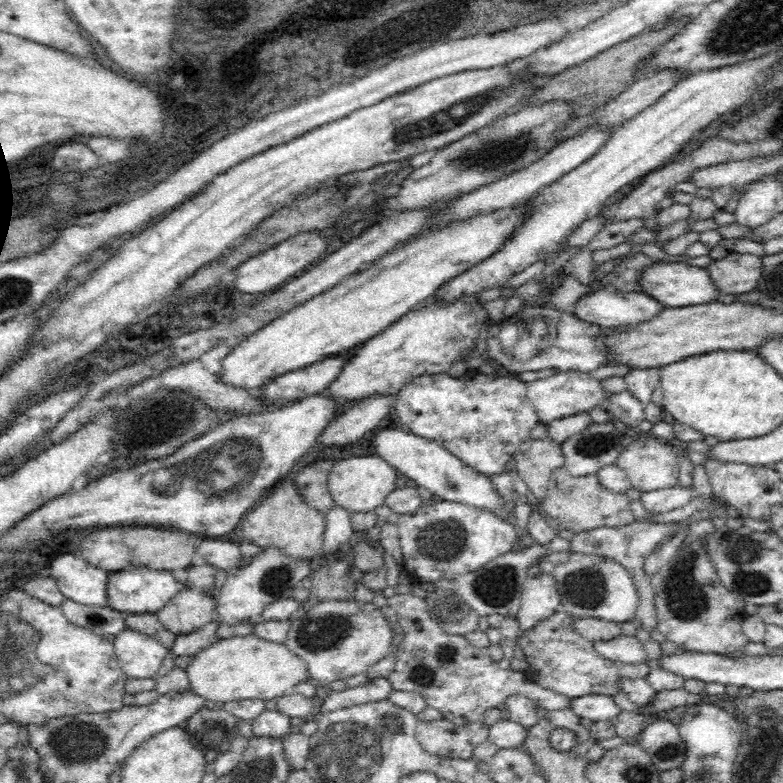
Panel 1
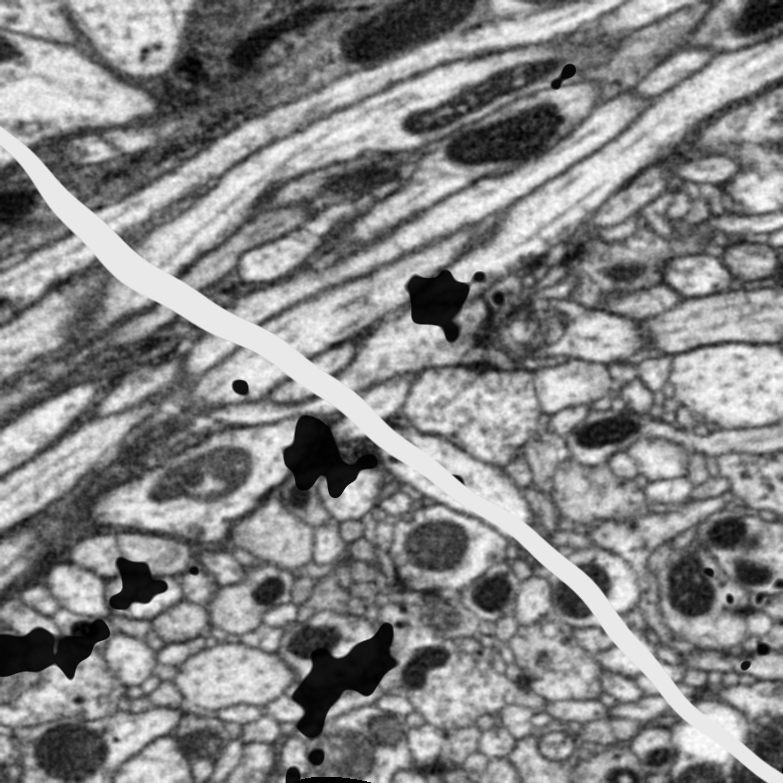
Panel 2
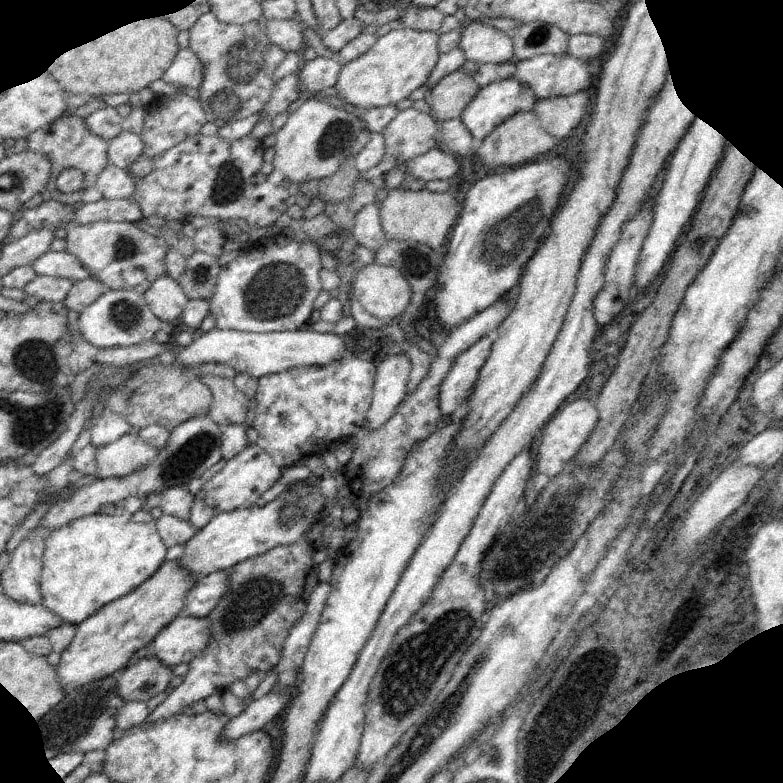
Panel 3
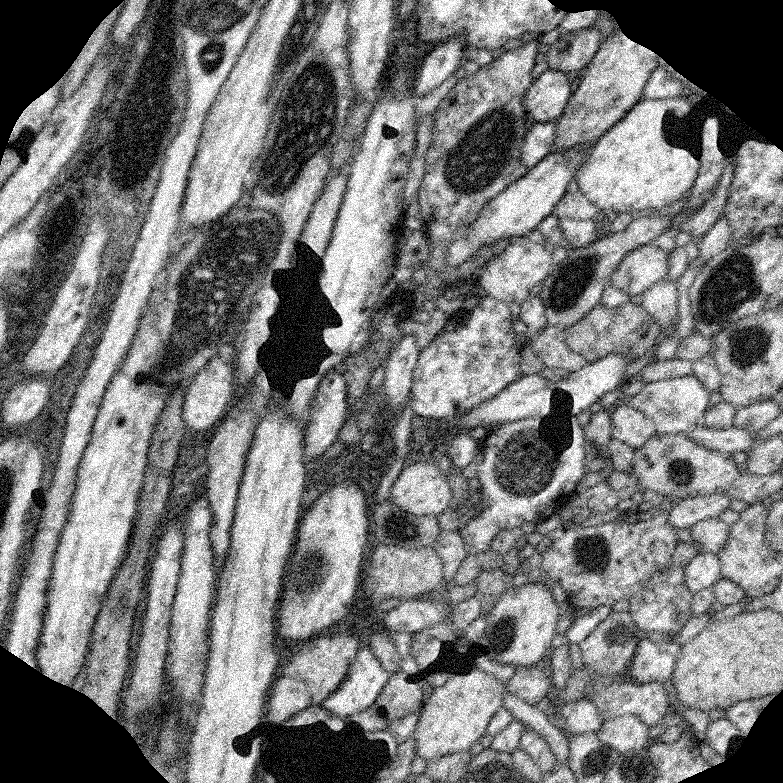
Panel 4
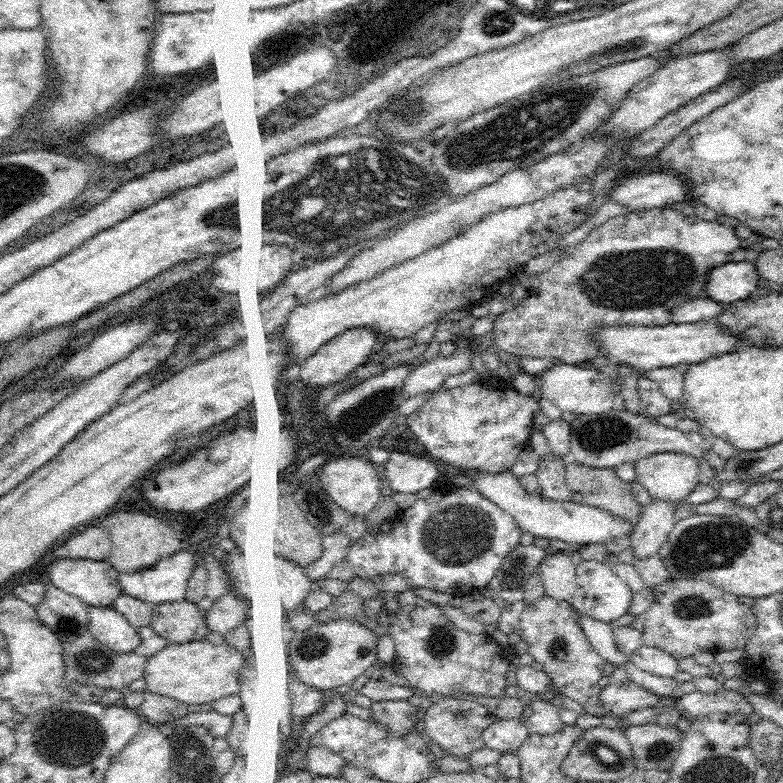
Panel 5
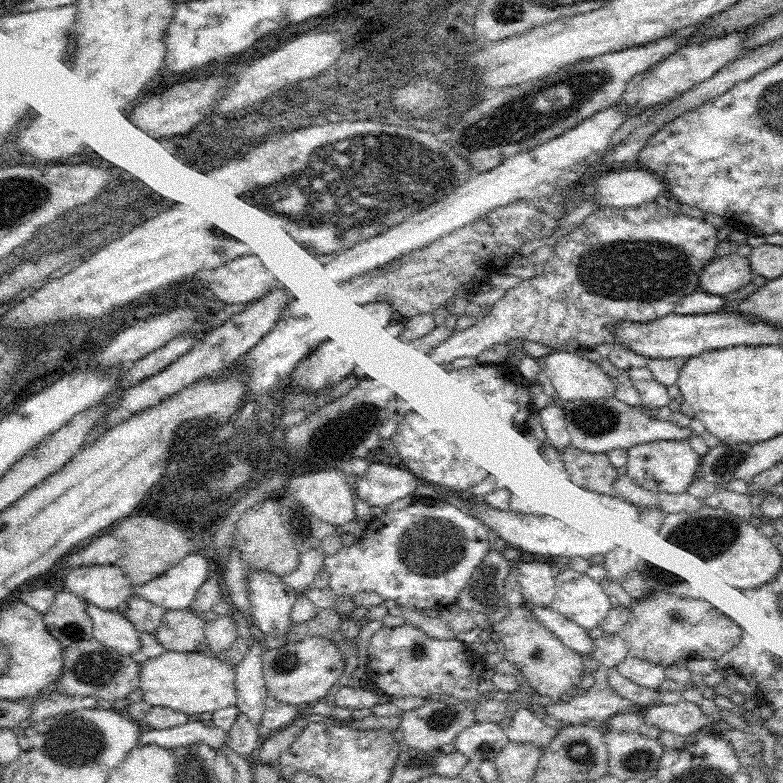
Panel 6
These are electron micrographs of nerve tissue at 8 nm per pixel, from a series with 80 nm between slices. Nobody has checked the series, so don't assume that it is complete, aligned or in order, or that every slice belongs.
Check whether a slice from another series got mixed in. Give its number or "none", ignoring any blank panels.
none

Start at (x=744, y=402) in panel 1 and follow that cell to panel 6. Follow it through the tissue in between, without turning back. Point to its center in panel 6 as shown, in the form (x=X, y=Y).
(x=745, y=395)

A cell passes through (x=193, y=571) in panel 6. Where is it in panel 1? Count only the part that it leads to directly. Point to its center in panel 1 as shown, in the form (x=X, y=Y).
(x=134, y=590)

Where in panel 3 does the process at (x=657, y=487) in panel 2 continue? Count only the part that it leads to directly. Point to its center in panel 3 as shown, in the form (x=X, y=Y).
(x=109, y=426)

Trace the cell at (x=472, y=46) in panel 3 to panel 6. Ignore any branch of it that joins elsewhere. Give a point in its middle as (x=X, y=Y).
(x=110, y=628)

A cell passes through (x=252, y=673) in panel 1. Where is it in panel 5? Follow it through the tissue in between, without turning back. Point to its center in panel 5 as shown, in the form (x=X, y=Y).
(x=196, y=672)

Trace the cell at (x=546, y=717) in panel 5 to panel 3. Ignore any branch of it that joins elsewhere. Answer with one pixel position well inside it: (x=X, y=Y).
(x=112, y=183)

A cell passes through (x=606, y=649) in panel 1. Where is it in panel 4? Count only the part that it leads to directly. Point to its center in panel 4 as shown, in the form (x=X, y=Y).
(x=753, y=418)

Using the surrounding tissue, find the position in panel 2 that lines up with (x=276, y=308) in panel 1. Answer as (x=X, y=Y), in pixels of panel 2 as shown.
(x=283, y=300)

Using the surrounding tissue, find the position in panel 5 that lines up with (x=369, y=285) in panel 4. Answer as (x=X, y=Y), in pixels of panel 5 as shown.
(x=451, y=299)

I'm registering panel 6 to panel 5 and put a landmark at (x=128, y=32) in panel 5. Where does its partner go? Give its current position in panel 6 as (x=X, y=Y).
(x=157, y=16)

